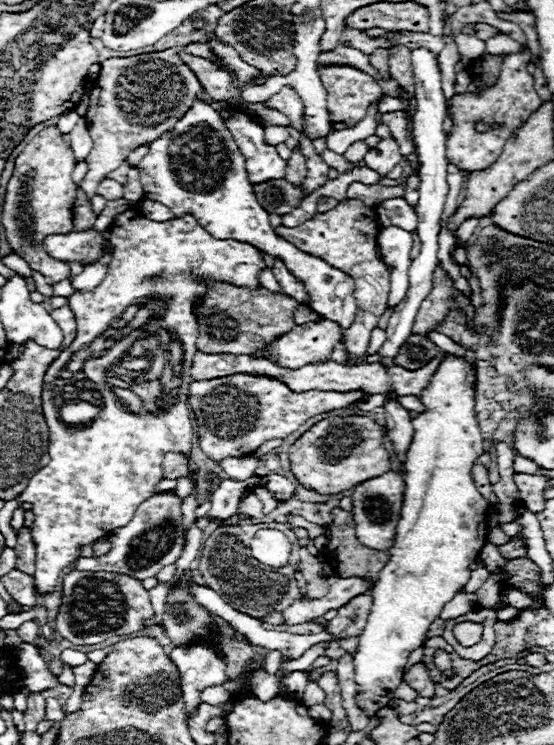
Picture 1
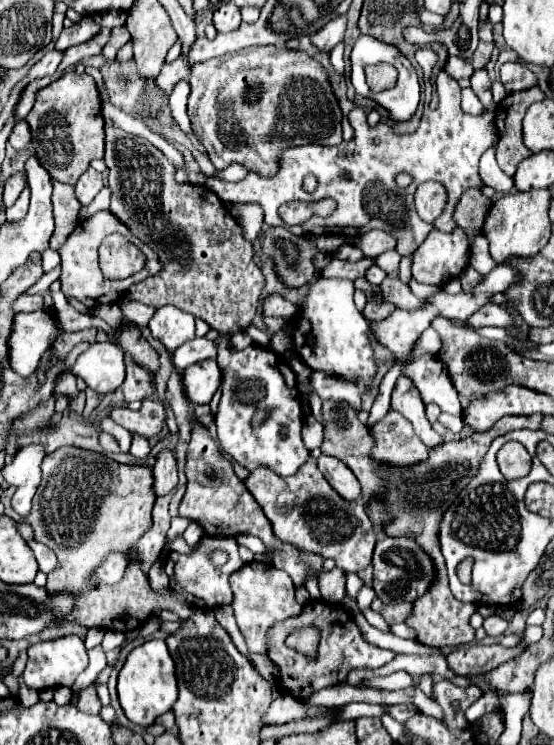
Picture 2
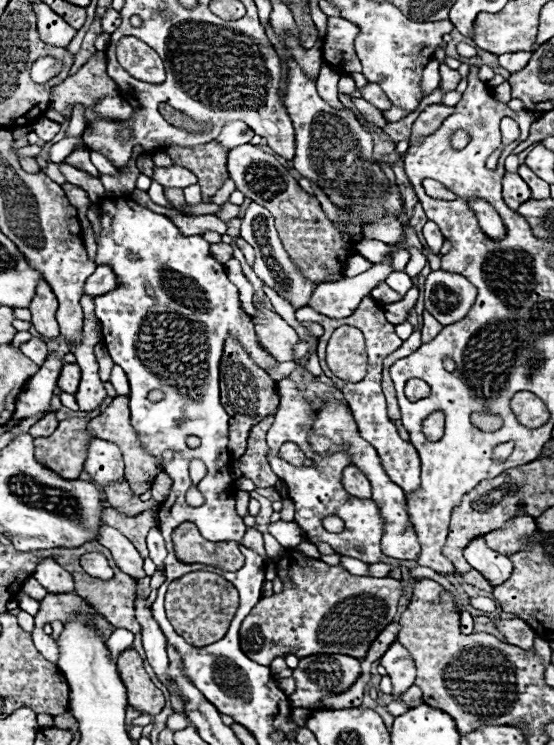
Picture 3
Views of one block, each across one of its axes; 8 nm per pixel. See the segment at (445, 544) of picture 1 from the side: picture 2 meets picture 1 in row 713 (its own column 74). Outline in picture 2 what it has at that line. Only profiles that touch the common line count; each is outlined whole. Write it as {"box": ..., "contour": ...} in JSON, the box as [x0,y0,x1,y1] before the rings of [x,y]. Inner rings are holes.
{"box":[72,342,124,394],"contour":[[[112,342],[92,344],[78,356],[72,374],[82,378],[94,392],[108,394],[124,382],[124,352]]]}

